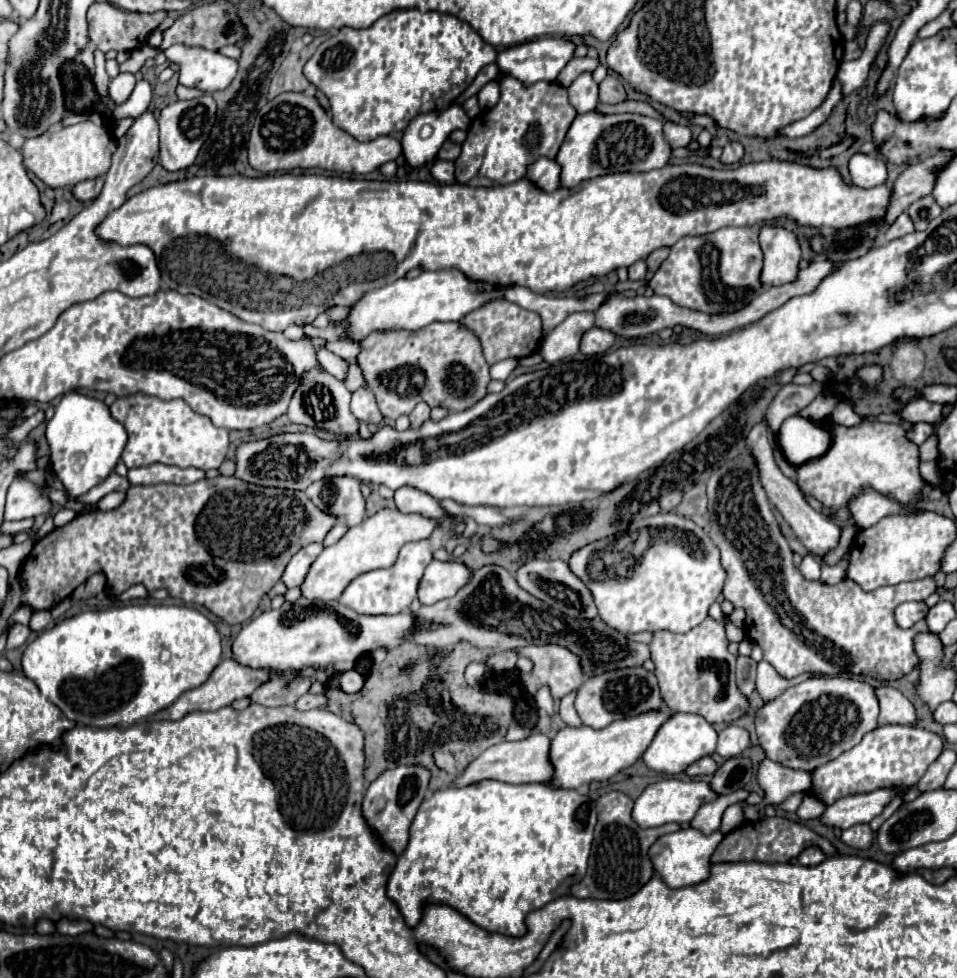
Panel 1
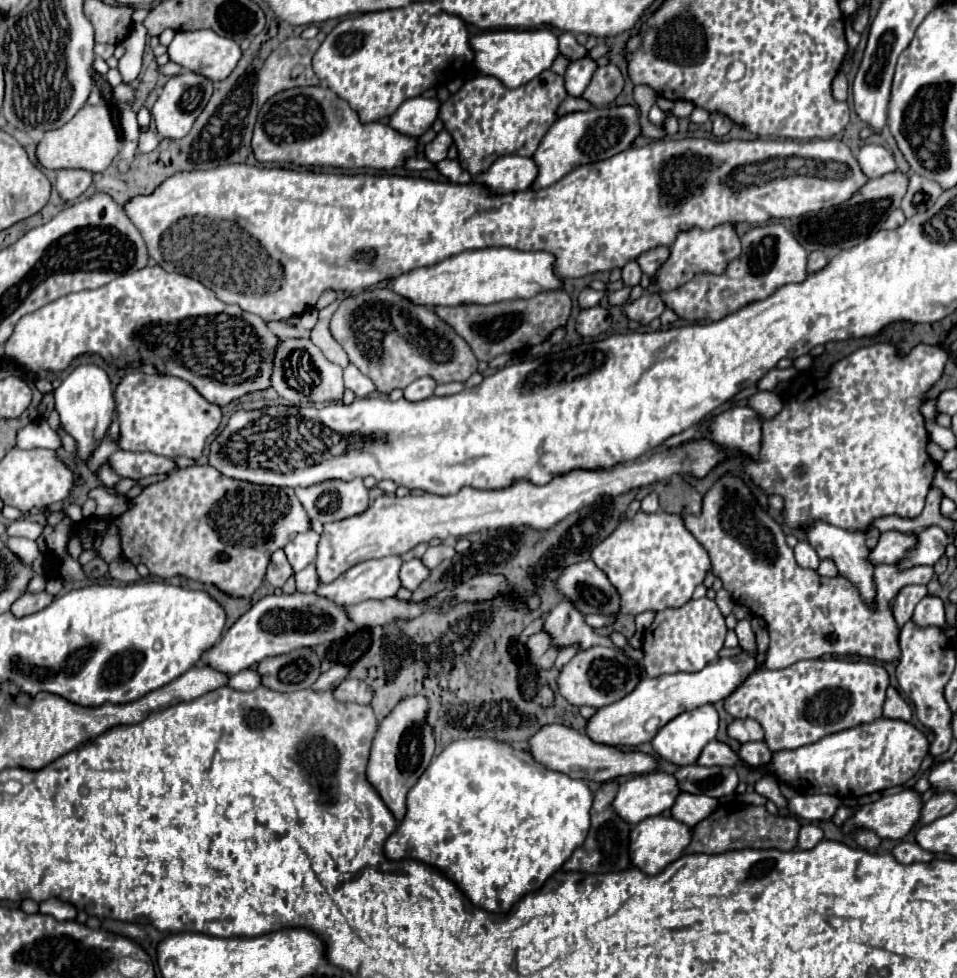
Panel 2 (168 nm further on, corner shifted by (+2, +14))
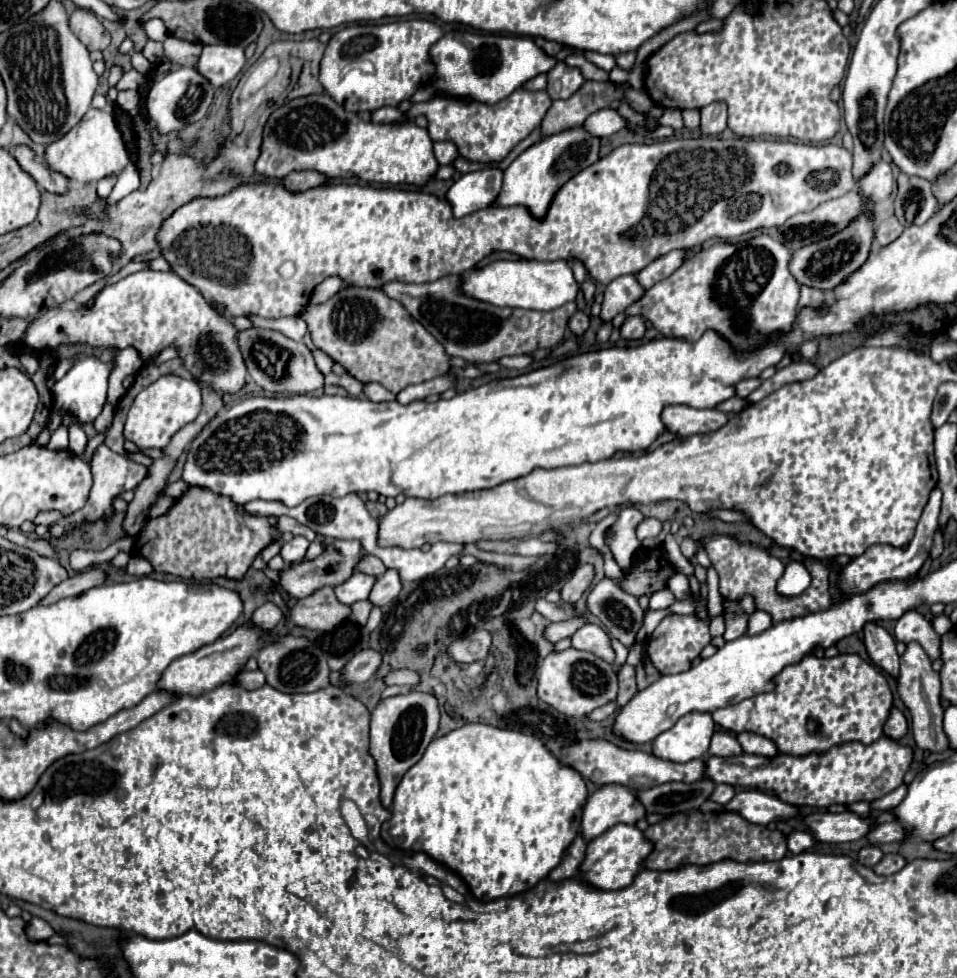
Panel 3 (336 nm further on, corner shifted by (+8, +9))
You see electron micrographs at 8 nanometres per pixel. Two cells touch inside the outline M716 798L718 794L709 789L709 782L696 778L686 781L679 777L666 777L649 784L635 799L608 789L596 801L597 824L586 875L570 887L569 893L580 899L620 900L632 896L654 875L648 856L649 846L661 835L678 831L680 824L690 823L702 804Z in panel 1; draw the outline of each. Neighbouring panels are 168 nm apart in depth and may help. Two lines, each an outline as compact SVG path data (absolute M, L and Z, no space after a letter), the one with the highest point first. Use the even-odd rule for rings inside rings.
M666 777L658 782L649 784L640 795L633 799L632 818L640 829L652 829L663 824L690 823L702 804L713 802L718 794L709 789L709 782L690 779L681 780L679 777Z
M608 789L606 793L599 796L596 803L597 824L587 862L587 872L580 882L570 887L569 893L580 899L620 900L628 898L641 886L647 884L654 875L652 861L648 856L649 846L652 846L661 835L678 831L681 826L677 823L669 823L652 829L640 829L631 815L633 799L622 792Z

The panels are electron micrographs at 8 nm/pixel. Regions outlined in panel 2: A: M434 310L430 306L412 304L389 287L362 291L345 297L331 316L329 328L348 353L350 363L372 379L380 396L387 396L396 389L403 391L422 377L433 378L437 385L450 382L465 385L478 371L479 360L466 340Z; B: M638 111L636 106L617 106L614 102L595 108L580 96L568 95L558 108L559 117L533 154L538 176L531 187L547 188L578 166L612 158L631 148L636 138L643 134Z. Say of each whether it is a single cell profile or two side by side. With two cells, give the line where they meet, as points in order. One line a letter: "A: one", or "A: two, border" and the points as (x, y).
A: one
B: two, border (593, 107), (587, 110), (569, 111), (559, 116)

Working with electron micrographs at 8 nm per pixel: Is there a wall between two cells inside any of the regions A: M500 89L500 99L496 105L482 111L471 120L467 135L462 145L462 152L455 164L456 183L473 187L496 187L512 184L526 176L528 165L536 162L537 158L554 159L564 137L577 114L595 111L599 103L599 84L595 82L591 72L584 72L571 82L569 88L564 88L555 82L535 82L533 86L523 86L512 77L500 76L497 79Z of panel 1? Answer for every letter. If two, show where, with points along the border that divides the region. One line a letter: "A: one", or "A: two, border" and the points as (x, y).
A: two, border (567, 88), (569, 103), (577, 113)

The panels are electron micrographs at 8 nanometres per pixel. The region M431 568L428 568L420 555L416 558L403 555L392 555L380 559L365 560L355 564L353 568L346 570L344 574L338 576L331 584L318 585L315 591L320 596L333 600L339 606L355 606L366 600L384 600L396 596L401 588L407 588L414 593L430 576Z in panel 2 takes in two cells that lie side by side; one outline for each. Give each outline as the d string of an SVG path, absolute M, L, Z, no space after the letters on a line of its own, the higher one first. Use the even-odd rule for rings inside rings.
M392 555L380 559L365 560L365 562L355 564L353 568L346 570L331 584L318 585L318 589L315 591L318 595L333 600L335 604L343 607L355 606L366 602L366 600L384 600L395 597L396 592L403 588L402 581L400 581L400 570L405 559L406 556L403 555Z
M420 555L416 558L406 557L402 569L400 570L400 581L402 581L403 588L407 588L414 593L426 581L427 577L430 576L431 568L428 568Z

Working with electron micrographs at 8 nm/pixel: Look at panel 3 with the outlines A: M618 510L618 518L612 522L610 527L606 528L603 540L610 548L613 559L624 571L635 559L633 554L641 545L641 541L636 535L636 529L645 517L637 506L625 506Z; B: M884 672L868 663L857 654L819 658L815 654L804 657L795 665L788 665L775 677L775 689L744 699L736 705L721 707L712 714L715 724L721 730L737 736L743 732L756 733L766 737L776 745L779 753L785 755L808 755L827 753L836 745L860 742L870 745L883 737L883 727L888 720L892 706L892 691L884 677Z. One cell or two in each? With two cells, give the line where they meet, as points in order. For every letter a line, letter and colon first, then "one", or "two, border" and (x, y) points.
A: one
B: one

